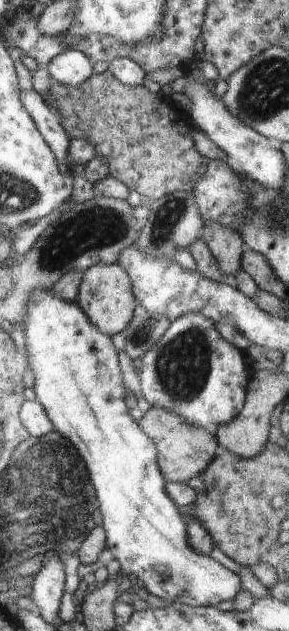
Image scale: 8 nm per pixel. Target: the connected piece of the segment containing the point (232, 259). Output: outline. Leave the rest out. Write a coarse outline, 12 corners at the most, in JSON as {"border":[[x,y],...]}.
{"border":[[204,224],[201,238],[220,274],[235,276],[245,250],[241,234]]}

